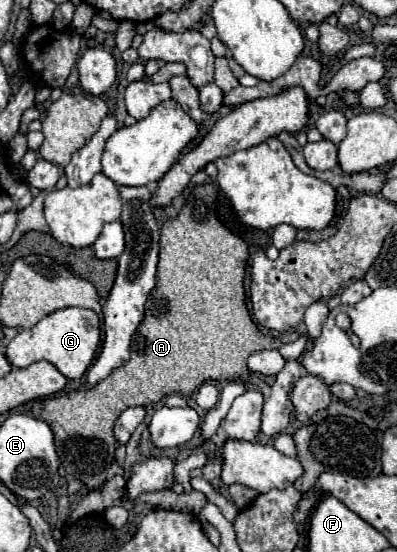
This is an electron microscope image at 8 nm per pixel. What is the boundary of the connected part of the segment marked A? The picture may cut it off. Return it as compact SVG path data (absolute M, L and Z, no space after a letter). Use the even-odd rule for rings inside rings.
M212 183L196 185L176 219L162 225L160 235L160 261L156 287L152 289L146 301L146 315L138 333L132 341L130 361L110 373L96 387L86 391L72 391L62 397L40 399L32 405L32 415L36 419L46 421L54 431L56 453L64 465L64 469L78 477L88 491L100 491L106 483L106 473L114 463L116 439L114 439L114 423L120 413L128 407L146 407L150 403L158 403L162 397L180 393L194 393L204 381L246 381L250 377L250 369L246 365L248 357L262 349L280 349L288 339L276 339L264 335L256 323L252 321L246 309L244 295L244 267L248 261L248 245L228 231L216 219L216 195L218 187Z

